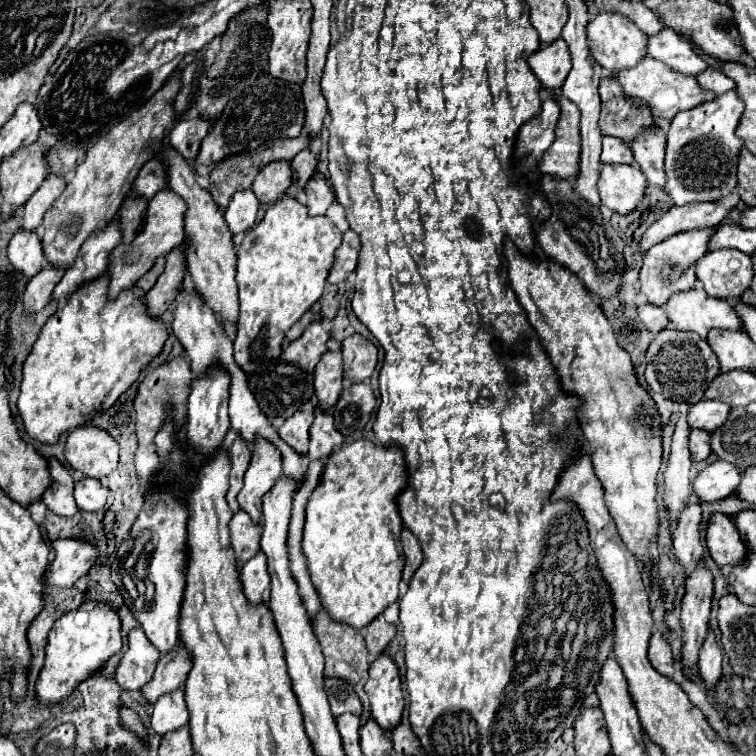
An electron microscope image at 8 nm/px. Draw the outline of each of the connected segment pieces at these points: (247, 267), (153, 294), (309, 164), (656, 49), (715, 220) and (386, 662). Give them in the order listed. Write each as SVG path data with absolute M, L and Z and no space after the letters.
M279 198L263 216L259 224L245 232L245 238L237 250L237 284L239 284L239 320L237 336L233 340L235 362L245 374L255 372L265 360L281 354L283 334L315 304L325 288L329 264L333 252L341 244L341 232L327 220L327 216L309 216L307 206L301 206L295 198Z
M181 246L167 254L165 272L157 278L155 286L143 298L147 306L147 314L151 318L159 318L165 310L173 306L177 286L181 284L183 274L185 274L185 258L183 258L183 246Z
M305 148L303 152L299 152L293 160L291 160L291 168L297 174L295 184L299 188L303 188L314 175L317 166L317 154L313 154L309 148Z
M663 26L661 32L647 36L647 54L667 64L671 70L687 76L695 76L707 68L707 62L695 54L689 42L667 26Z
M731 192L729 196L715 200L715 202L703 202L703 204L687 204L687 206L673 206L669 212L665 212L657 222L653 222L647 232L641 236L637 252L643 254L651 246L667 240L673 234L697 230L697 228L713 228L721 224L731 208L739 204L737 192Z
M379 654L369 668L365 692L371 700L373 720L387 730L393 730L403 714L405 696L401 690L401 674L391 656Z

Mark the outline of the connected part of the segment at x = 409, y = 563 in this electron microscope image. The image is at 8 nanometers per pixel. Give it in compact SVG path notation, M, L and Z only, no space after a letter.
M403 528L401 532L401 544L403 544L403 552L405 552L405 568L403 568L403 588L409 584L411 576L415 574L415 570L419 568L423 554L421 554L421 544L415 538L415 534L409 528Z

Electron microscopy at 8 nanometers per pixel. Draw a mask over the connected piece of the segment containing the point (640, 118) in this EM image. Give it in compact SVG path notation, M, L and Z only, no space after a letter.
M603 78L599 94L601 94L599 128L605 136L617 136L629 144L629 140L637 136L641 124L655 122L649 108L645 108L645 104L627 100L627 96L621 92L621 86L615 80Z

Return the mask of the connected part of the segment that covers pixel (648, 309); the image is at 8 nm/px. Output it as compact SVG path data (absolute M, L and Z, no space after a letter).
M651 304L637 306L637 314L639 314L639 320L643 322L643 326L651 332L651 336L655 336L657 332L661 332L663 328L669 326L669 320L667 320L663 308L659 308L659 306L651 306Z

